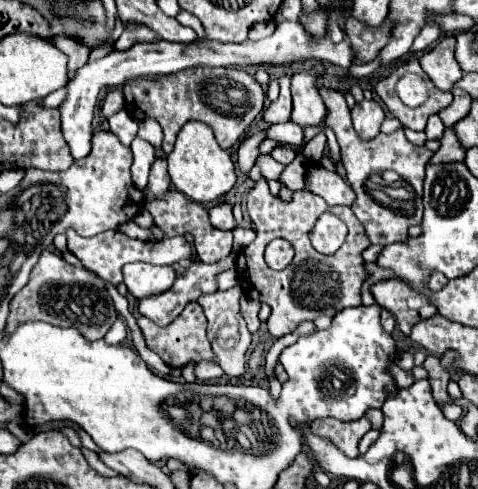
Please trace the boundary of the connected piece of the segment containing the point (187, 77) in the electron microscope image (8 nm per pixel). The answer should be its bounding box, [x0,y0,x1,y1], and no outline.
[123,66,265,154]

